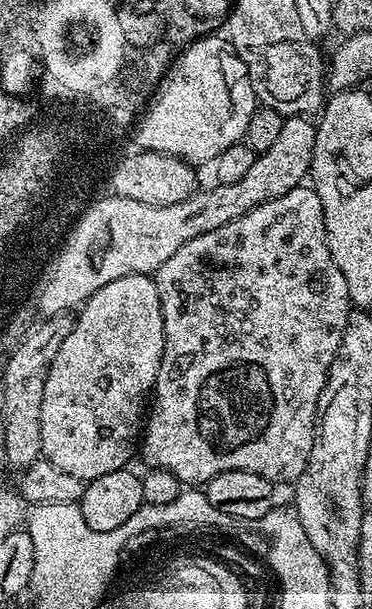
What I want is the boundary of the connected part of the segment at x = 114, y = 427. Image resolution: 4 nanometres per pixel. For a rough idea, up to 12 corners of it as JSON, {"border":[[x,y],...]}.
{"border":[[150,275],[100,288],[50,362],[41,458],[121,471],[164,343]]}

